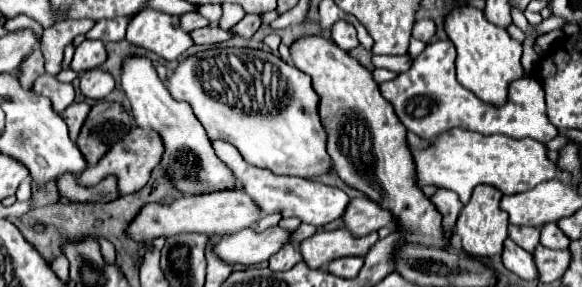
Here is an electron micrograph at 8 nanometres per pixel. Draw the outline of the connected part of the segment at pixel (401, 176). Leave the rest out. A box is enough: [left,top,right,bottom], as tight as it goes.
[290,35,446,247]

